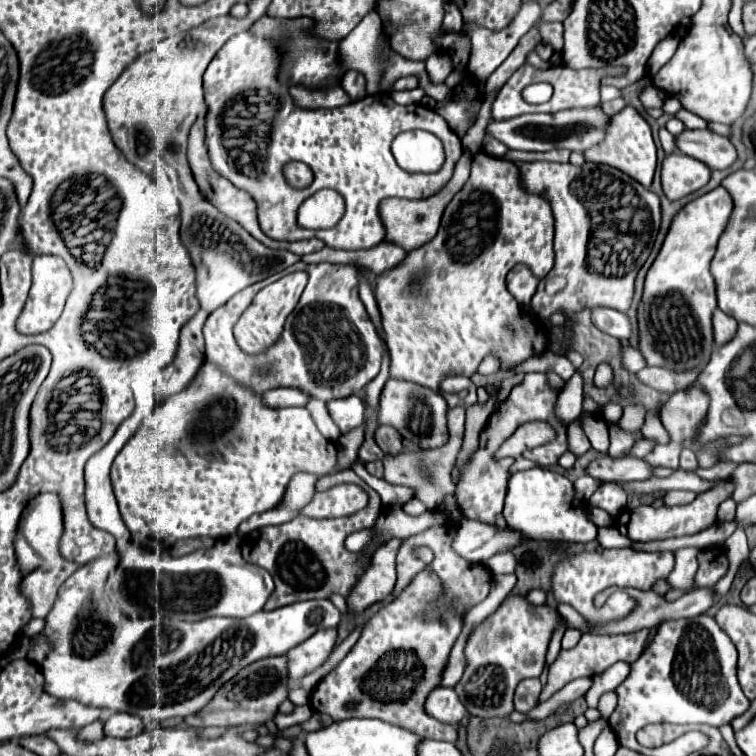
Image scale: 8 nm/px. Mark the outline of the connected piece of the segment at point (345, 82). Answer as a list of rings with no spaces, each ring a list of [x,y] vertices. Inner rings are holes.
[[[346,73],[342,79],[342,87],[350,95],[352,101],[358,101],[367,96],[366,81],[362,73]]]

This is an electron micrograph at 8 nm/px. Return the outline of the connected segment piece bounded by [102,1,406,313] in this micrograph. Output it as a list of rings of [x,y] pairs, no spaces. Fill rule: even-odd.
[[[250,1],[248,7],[250,7],[250,13],[246,19],[234,19],[232,15],[216,17],[186,33],[160,41],[156,49],[140,55],[126,69],[126,103],[110,103],[110,95],[118,95],[118,91],[114,91],[114,87],[118,87],[118,81],[116,81],[106,91],[104,105],[102,105],[114,145],[118,145],[118,149],[124,153],[124,157],[134,167],[148,173],[150,183],[156,183],[156,187],[162,193],[174,195],[176,201],[180,203],[180,223],[182,223],[180,239],[184,247],[188,249],[192,263],[196,267],[196,297],[200,301],[200,307],[208,313],[224,305],[238,291],[278,271],[284,271],[286,267],[290,267],[292,263],[300,259],[304,263],[329,262],[364,265],[378,275],[380,271],[398,267],[398,263],[406,259],[406,251],[402,247],[386,243],[386,241],[372,249],[359,251],[324,247],[322,251],[304,255],[304,257],[294,255],[290,251],[272,251],[264,247],[260,241],[256,241],[254,237],[250,237],[236,221],[224,217],[200,193],[198,185],[192,179],[192,171],[188,167],[186,147],[188,147],[188,133],[190,133],[192,123],[196,121],[198,113],[206,109],[204,93],[202,93],[202,75],[220,47],[216,39],[228,41],[230,35],[238,35],[246,31],[268,9],[268,5],[262,5],[258,1]],[[230,21],[234,21],[234,25]],[[130,79],[134,79],[134,83],[130,83]],[[170,79],[182,79],[182,83],[178,83],[178,95],[170,95]],[[264,271],[266,271],[266,277],[264,277]]]

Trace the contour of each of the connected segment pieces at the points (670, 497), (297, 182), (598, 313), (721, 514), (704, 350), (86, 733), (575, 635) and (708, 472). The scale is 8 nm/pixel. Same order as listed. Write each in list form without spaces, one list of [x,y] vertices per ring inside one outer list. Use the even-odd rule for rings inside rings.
[[[668,491],[664,495],[664,505],[666,507],[672,507],[672,505],[686,505],[690,501],[696,499],[696,493],[694,491]]]
[[[288,163],[284,169],[284,175],[286,175],[288,183],[292,187],[298,187],[298,189],[308,187],[312,183],[312,171],[304,163]]]
[[[596,307],[596,309],[592,309],[592,323],[594,323],[600,331],[604,331],[604,333],[620,339],[620,341],[630,339],[630,333],[632,333],[630,321],[628,321],[628,317],[626,317],[624,313],[620,313],[620,311],[606,309],[606,307]]]
[[[724,501],[718,509],[718,521],[732,521],[734,511],[736,511],[736,503],[734,501]]]
[[[716,187],[682,207],[666,233],[658,257],[644,279],[644,295],[638,303],[638,351],[650,367],[690,371],[706,365],[714,351],[712,313],[716,309],[716,289],[710,275],[710,261],[718,237],[732,213],[732,197],[724,187]]]
[[[98,721],[98,723],[92,723],[92,725],[84,727],[84,729],[82,729],[82,739],[90,739],[90,741],[98,741],[98,739],[104,739],[102,721]]]
[[[568,627],[566,633],[564,633],[564,637],[562,637],[562,649],[570,649],[570,647],[574,647],[574,645],[578,643],[580,637],[582,637],[582,633],[580,633],[578,629]]]
[[[722,461],[709,469],[696,469],[696,474],[706,480],[726,480],[733,474],[739,464],[732,461]]]

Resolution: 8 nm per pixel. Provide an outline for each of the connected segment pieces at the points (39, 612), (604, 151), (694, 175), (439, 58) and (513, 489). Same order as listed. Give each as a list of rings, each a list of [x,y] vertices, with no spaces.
[[[42,493],[34,499],[30,499],[30,503],[26,505],[26,509],[20,515],[18,521],[18,529],[16,529],[16,537],[14,537],[14,553],[18,559],[18,567],[24,575],[22,581],[22,595],[26,595],[26,599],[32,605],[32,617],[46,617],[48,611],[52,609],[56,595],[58,595],[58,587],[62,585],[62,581],[66,581],[76,569],[76,563],[66,561],[60,551],[58,551],[58,539],[62,537],[62,503],[58,495],[50,495],[50,493]]]
[[[621,97],[602,103],[601,106],[607,115],[614,115],[606,125],[606,131],[610,131],[610,133],[604,135],[602,143],[598,143],[598,145],[584,152],[585,160],[610,165],[610,167],[624,171],[626,175],[634,177],[634,181],[649,187],[656,171],[656,145],[654,145],[654,139],[652,139],[650,125],[642,119],[642,115],[636,109],[627,106]]]
[[[674,151],[664,157],[660,177],[664,195],[670,201],[676,201],[704,187],[710,179],[710,169],[702,161]]]
[[[434,53],[426,59],[426,67],[428,67],[428,75],[430,75],[430,81],[436,81],[438,85],[446,81],[446,77],[450,75],[450,55],[446,53]]]
[[[542,467],[520,471],[510,477],[504,517],[510,527],[536,541],[590,543],[596,539],[596,525],[588,519],[588,507],[578,507],[572,481]]]

